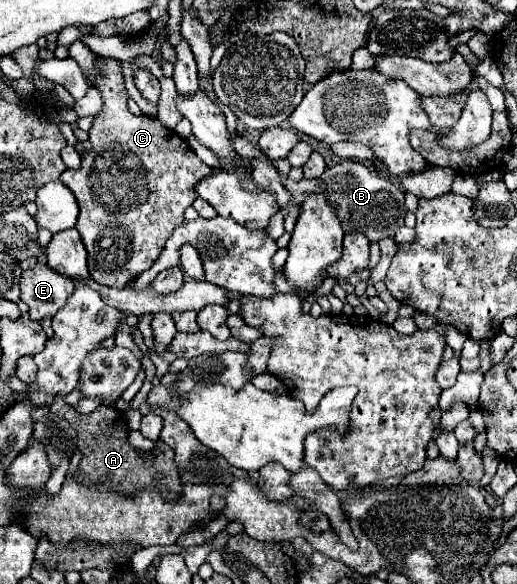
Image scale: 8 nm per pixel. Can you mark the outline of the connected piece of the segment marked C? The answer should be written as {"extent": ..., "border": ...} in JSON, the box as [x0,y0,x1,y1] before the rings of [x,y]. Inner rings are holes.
{"extent":[60,57,212,289],"border":[[[98,57],[96,71],[96,87],[104,97],[104,107],[96,115],[90,129],[92,151],[82,157],[80,169],[66,169],[60,181],[72,189],[80,205],[76,229],[80,231],[84,247],[88,251],[90,277],[100,285],[122,289],[140,273],[152,267],[172,231],[180,225],[180,221],[184,221],[184,211],[198,197],[194,185],[200,179],[208,177],[212,169],[196,157],[186,139],[182,139],[176,131],[164,127],[156,117],[132,115],[128,111],[128,93],[124,87],[120,61]],[[100,71],[104,71],[106,77],[100,77]]]}

